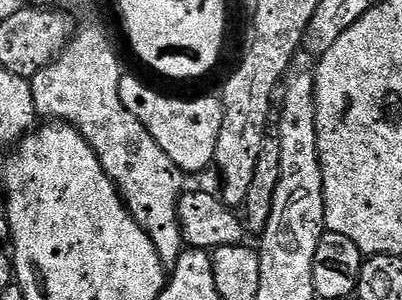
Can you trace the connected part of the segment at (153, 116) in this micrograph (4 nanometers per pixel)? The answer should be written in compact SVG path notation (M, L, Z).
M124 74L120 78L120 97L122 106L126 106L126 110L130 110L130 114L134 114L138 122L142 122L142 126L146 126L150 138L154 138L154 142L158 142L158 146L166 150L170 162L174 162L181 172L185 174L200 172L207 164L209 167L213 163L214 146L218 146L218 130L222 130L224 113L224 108L215 95L200 96L197 100L179 100L176 96L163 96L162 93L155 92L150 85L143 84L136 76Z

